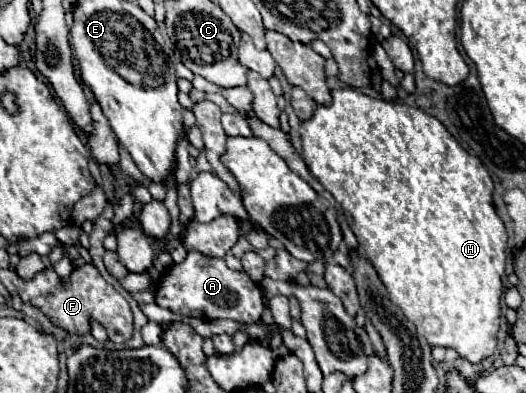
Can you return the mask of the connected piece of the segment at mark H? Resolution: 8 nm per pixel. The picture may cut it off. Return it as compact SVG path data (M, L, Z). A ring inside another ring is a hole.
M354 88L334 90L332 92L332 104L330 106L318 106L312 120L306 120L300 124L300 136L302 136L302 160L306 162L306 168L318 182L336 198L336 202L342 206L342 212L348 220L348 226L352 228L360 250L364 256L374 264L380 280L384 282L392 304L400 306L404 316L414 322L420 336L428 340L428 344L442 346L442 348L454 348L462 358L466 358L472 364L482 362L484 358L490 358L496 350L496 336L500 328L500 296L502 296L502 276L504 276L504 260L506 260L506 228L504 222L498 218L494 204L492 204L492 178L486 172L486 168L480 164L478 158L470 156L442 126L440 120L434 116L424 114L418 108L410 108L406 104L398 102L386 102L370 98Z

